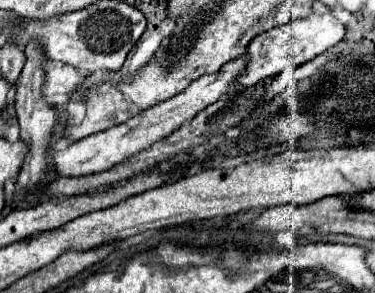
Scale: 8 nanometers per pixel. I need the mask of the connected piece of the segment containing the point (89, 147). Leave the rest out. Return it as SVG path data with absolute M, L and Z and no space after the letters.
M241 55L233 61L229 61L227 65L223 65L223 69L219 69L217 73L195 79L183 93L179 93L179 97L173 97L171 101L163 101L163 103L139 113L139 117L133 117L131 121L127 121L123 125L111 127L107 131L101 131L101 133L95 133L95 135L89 135L89 137L83 137L79 141L71 143L67 149L57 151L53 155L57 171L63 177L81 177L81 175L89 175L89 173L101 173L103 169L111 169L111 165L117 165L117 163L137 155L139 151L151 147L153 143L163 141L167 135L177 131L183 123L191 121L207 105L211 105L219 97L227 95L229 87L237 81L237 77L245 71L245 67L247 67L247 55Z

